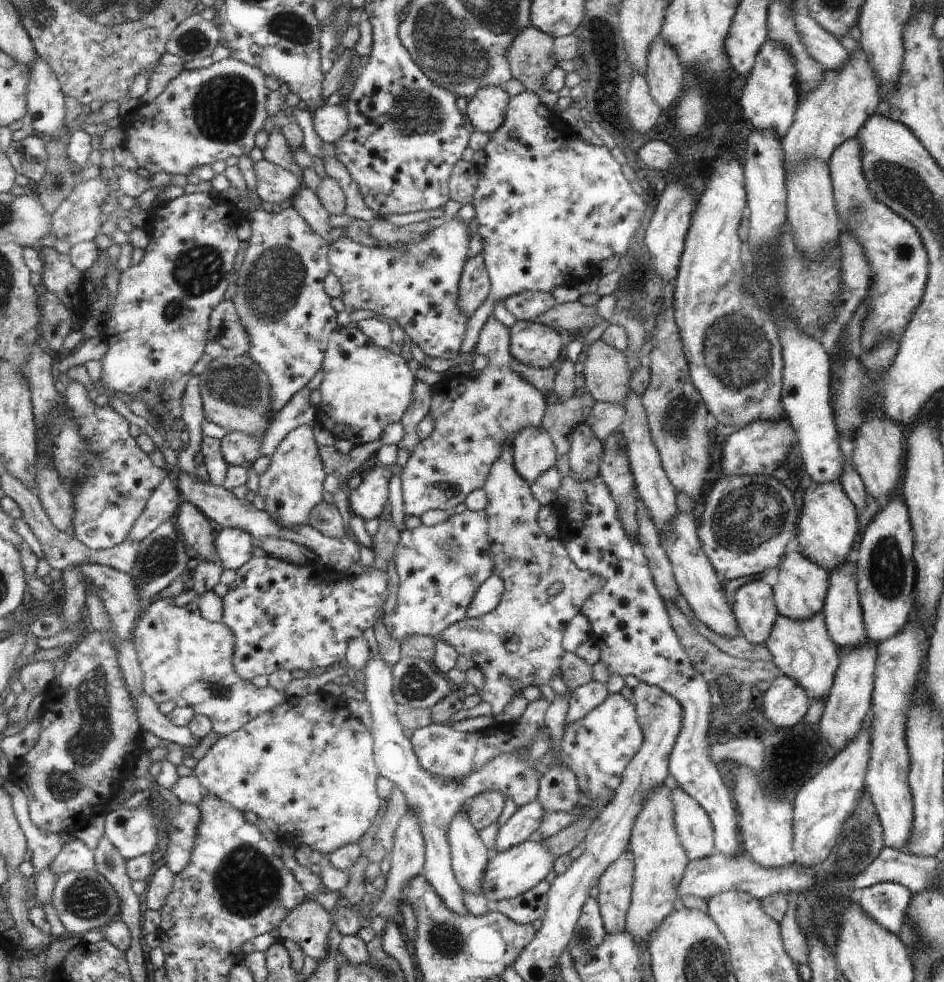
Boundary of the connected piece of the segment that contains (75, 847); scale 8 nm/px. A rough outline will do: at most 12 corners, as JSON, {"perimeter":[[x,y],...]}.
{"perimeter":[[76,838],[52,863],[58,879],[68,872],[95,870],[95,853]]}

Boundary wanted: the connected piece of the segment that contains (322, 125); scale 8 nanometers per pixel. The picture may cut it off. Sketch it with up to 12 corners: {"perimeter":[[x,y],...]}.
{"perimeter":[[344,102],[313,113],[323,142],[340,142],[350,130]]}

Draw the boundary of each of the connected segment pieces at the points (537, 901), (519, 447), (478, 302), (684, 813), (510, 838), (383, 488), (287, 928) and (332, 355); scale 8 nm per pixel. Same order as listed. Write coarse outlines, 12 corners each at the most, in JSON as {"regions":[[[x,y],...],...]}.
{"regions":[[[544,880],[513,899],[489,908],[521,925],[544,920],[553,882]],[[545,426],[518,432],[516,468],[532,485],[558,466]],[[484,253],[465,266],[460,308],[474,316],[493,284]],[[684,788],[669,790],[692,861],[716,853],[709,814]],[[540,799],[500,827],[492,853],[530,840],[549,810]],[[378,464],[349,491],[350,509],[365,520],[381,518],[394,474]],[[315,900],[293,910],[279,930],[308,956],[330,956],[333,912]],[[359,326],[326,351],[318,420],[355,446],[414,404],[406,358]]]}

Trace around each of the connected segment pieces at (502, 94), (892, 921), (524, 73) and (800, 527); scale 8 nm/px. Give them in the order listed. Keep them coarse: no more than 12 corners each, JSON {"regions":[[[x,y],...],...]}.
{"regions":[[[488,86],[469,101],[467,114],[491,135],[504,126],[512,98]],[[880,882],[852,891],[878,926],[898,935],[912,900],[908,888]],[[530,24],[508,56],[515,78],[540,92],[554,68],[556,38]],[[840,482],[809,487],[796,551],[832,573],[858,512]]]}

